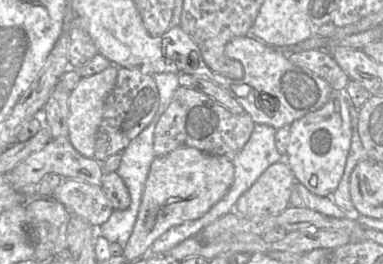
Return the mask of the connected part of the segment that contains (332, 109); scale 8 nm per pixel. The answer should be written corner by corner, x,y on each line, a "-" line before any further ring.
333,90
328,102
290,125
290,139
283,159
296,180
318,196
333,195
343,176
352,140
351,98
344,90

